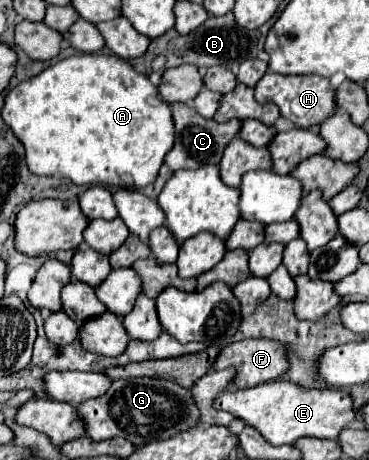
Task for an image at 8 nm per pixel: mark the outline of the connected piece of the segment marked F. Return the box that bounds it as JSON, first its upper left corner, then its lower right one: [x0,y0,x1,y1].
[213,339,289,389]

